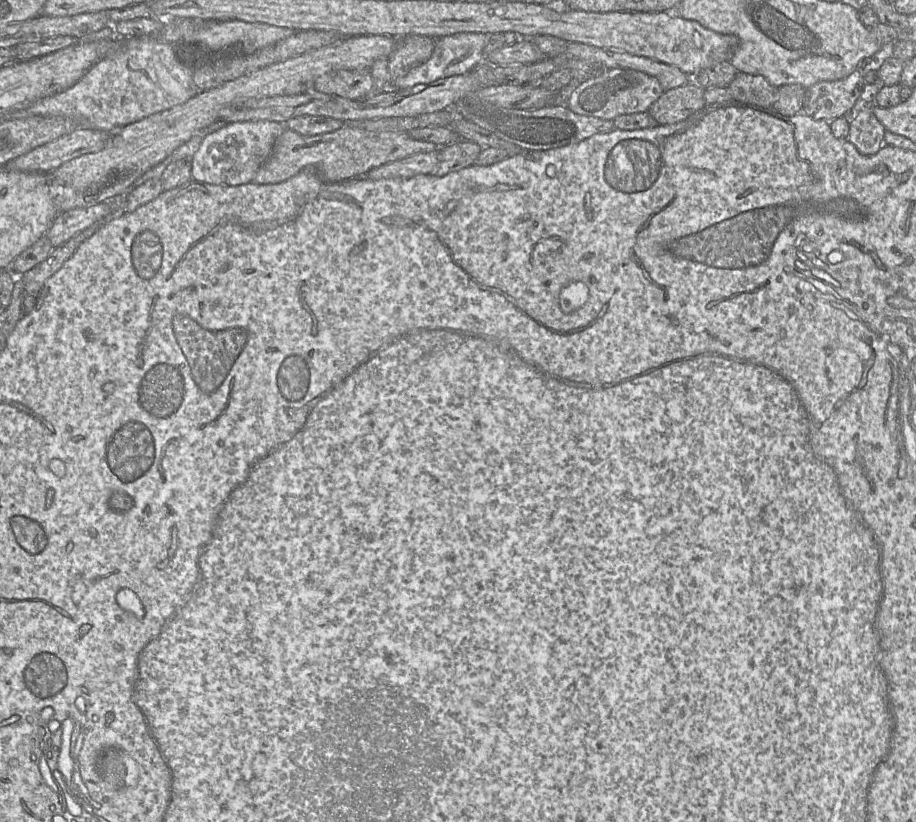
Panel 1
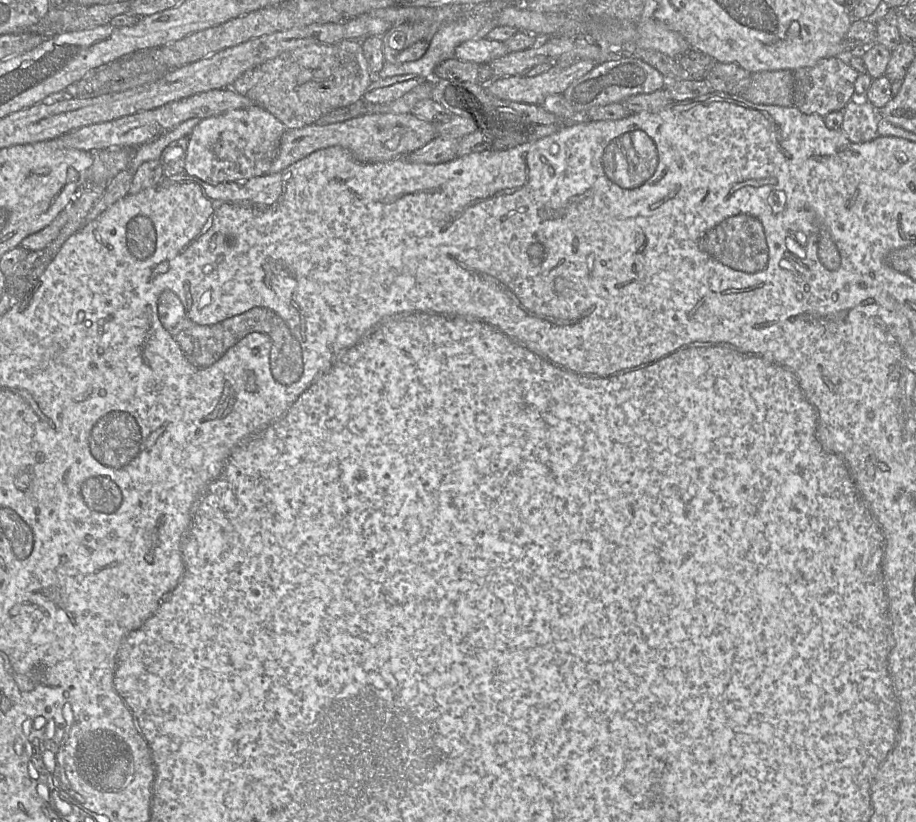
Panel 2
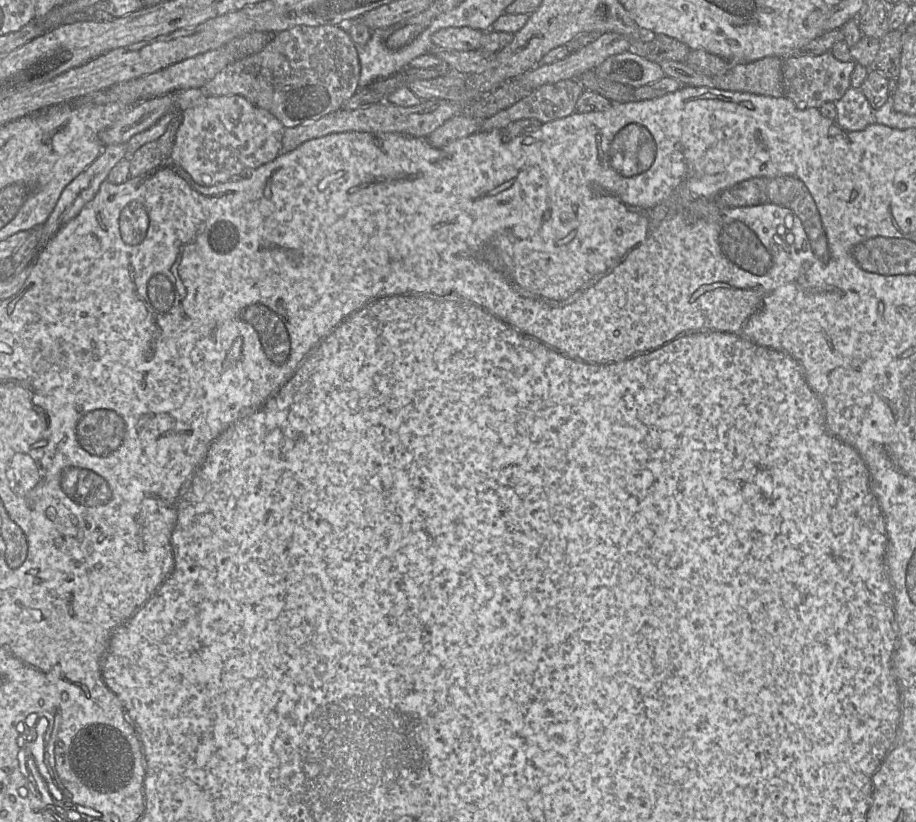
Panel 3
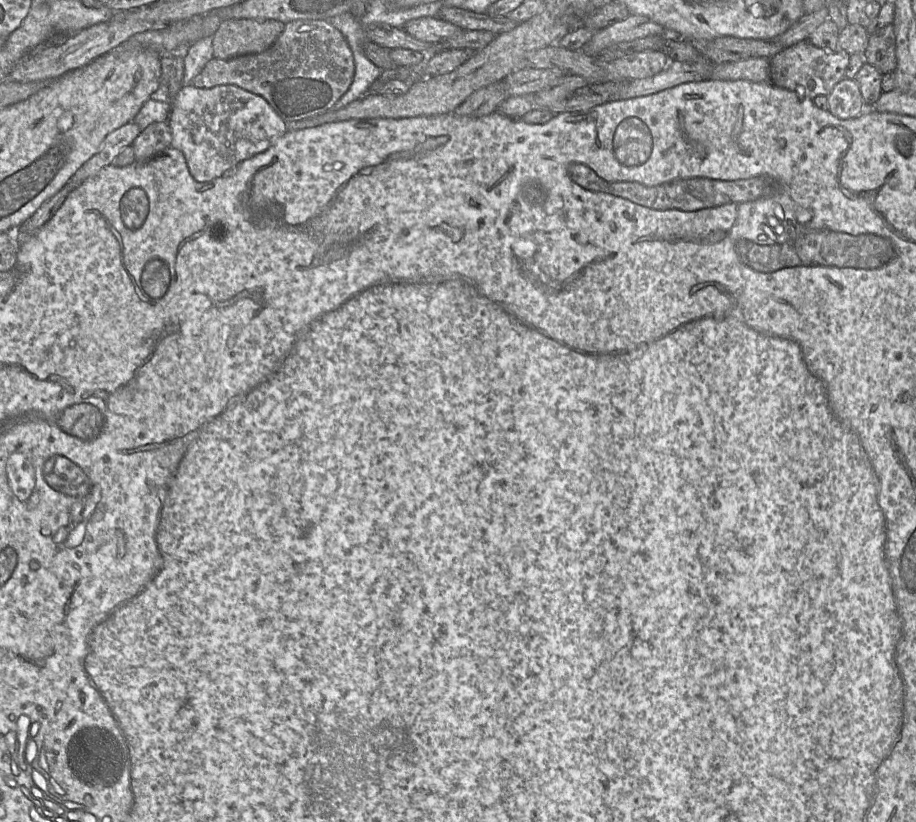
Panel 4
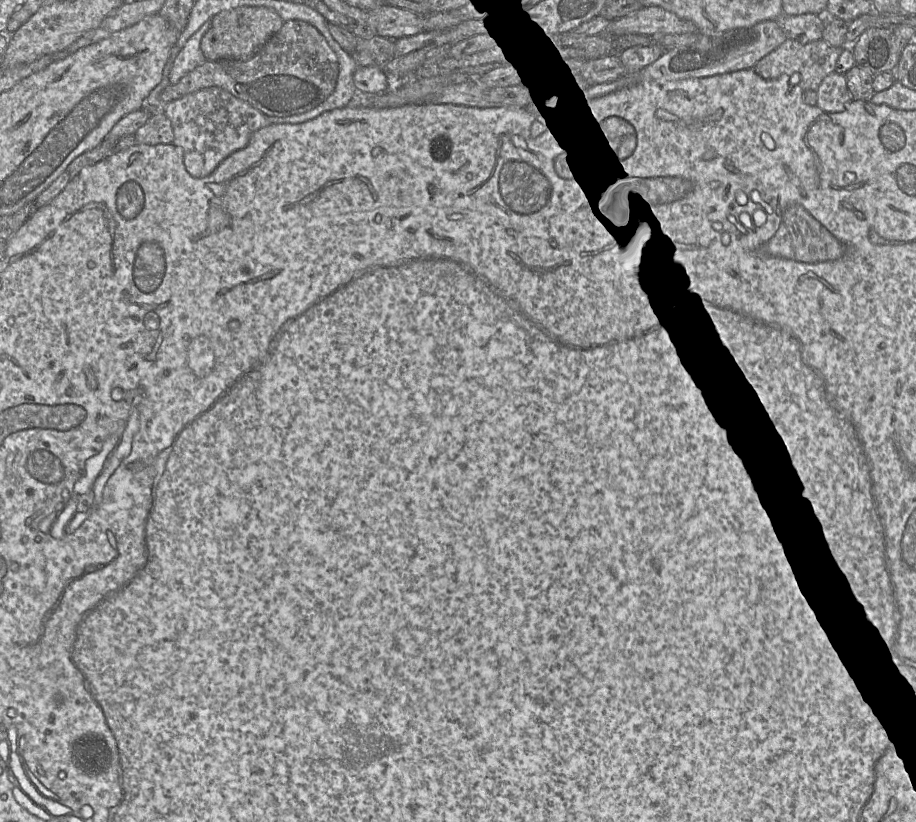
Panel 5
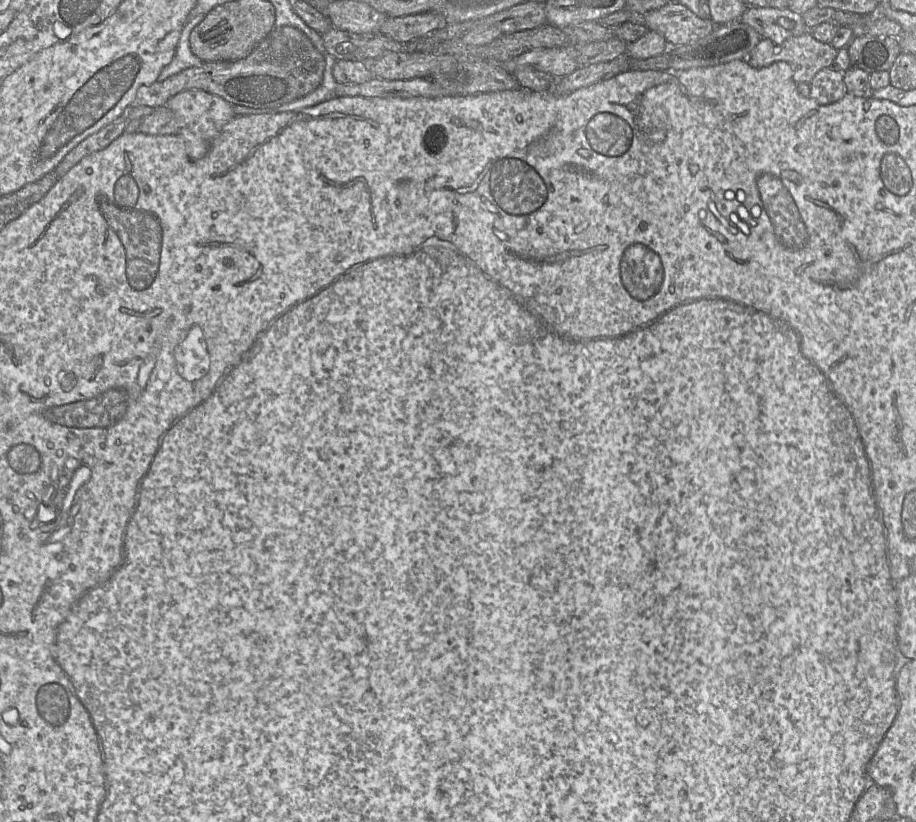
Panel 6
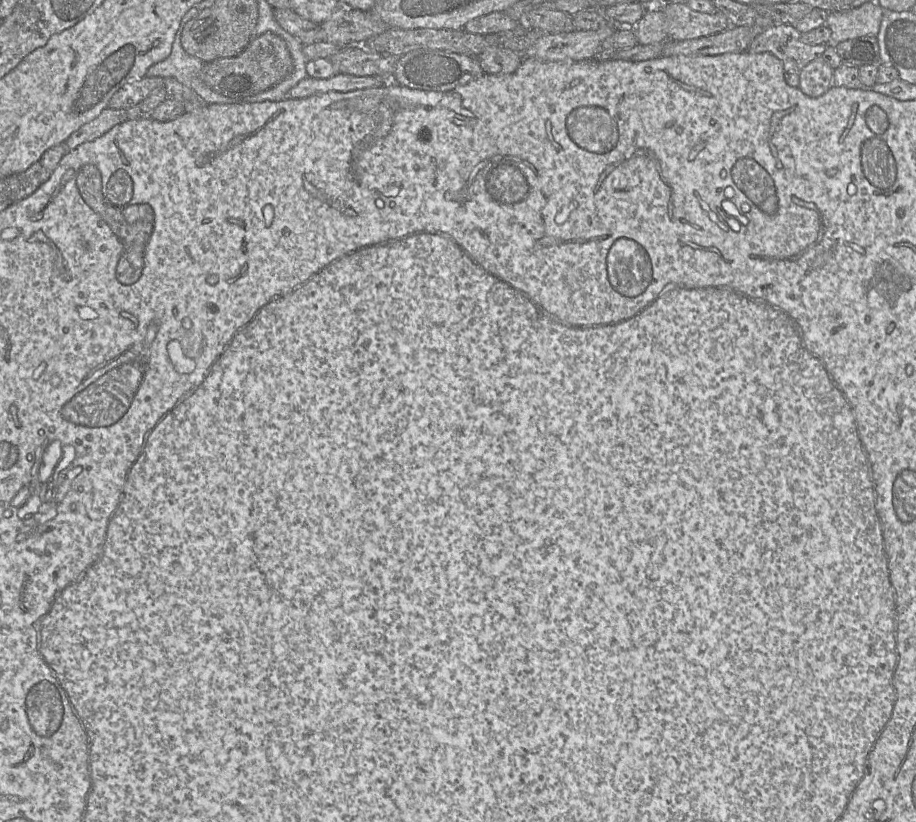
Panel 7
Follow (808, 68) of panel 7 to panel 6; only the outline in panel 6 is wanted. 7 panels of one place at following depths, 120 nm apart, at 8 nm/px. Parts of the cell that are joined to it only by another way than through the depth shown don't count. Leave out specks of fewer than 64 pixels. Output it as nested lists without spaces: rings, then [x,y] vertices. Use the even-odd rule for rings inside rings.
[[[824,68],[814,76],[810,89],[810,98],[820,105],[835,103],[847,94],[844,72]]]

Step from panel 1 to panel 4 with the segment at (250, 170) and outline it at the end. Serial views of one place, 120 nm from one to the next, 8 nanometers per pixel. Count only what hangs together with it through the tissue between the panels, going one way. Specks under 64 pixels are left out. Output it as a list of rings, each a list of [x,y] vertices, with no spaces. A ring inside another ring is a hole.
[[[184,85],[171,100],[167,121],[172,133],[170,147],[183,153],[189,172],[197,182],[210,182],[221,177],[238,163],[266,151],[289,132],[286,121],[262,97],[234,85],[219,85],[208,89]]]

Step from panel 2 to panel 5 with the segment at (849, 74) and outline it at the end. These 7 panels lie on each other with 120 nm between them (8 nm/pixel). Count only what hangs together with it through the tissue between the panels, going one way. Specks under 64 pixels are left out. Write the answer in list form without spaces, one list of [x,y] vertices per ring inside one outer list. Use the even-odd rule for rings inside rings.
[[[787,39],[778,48],[757,62],[753,69],[758,75],[767,80],[777,79],[786,74],[790,76],[790,83],[800,87],[803,92],[807,90],[816,91],[823,79],[835,71],[838,58],[843,50],[844,47],[832,46],[823,39],[810,43]]]

